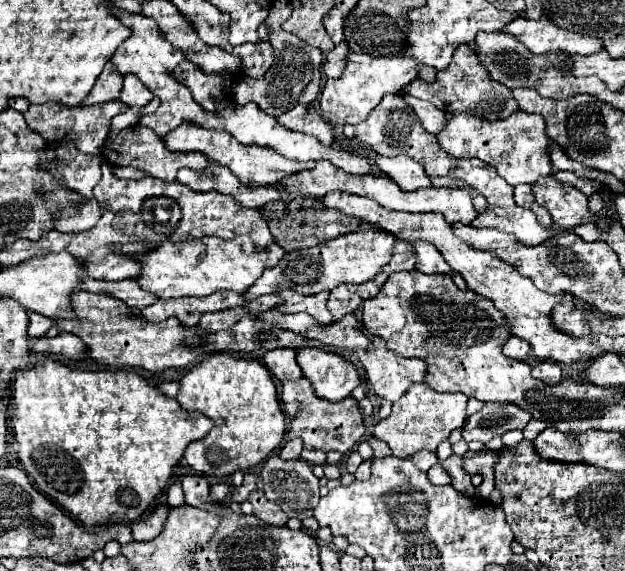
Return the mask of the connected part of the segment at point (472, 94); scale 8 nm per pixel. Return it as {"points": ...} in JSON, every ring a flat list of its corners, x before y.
{"points":[[466,44,458,46,458,52,454,52,454,56,452,56,450,68,438,72,434,82,424,82,422,78,416,78,402,92,416,96,420,100,428,100,446,114,466,112,466,114,476,116,476,118,486,120,486,122,504,120,504,118,508,118,508,116,512,116,514,112,520,110,518,102,512,96,512,90,494,82,490,78,488,70,480,64,478,56,474,56,474,52,470,52,470,46,466,46]]}

